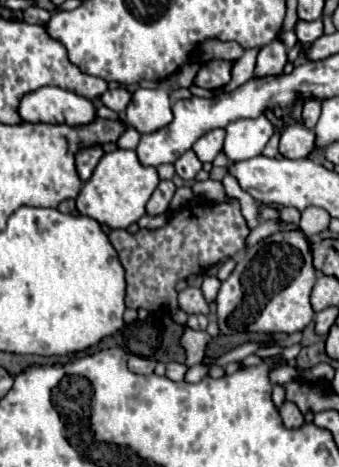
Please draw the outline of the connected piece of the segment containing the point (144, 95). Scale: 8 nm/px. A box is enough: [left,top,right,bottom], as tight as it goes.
[126,63,202,134]

